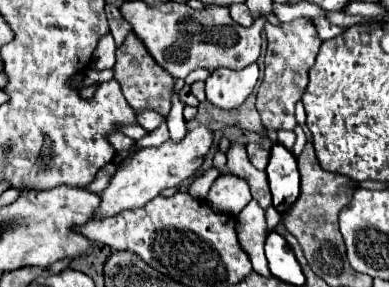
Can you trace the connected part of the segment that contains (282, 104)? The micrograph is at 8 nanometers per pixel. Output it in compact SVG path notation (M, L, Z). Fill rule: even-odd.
M298 18L288 24L266 24L264 26L268 34L268 50L266 50L266 68L264 68L264 80L258 88L258 100L256 108L260 112L262 124L268 130L294 130L296 116L294 116L294 104L302 98L306 86L308 86L308 70L314 66L316 54L320 50L320 38L312 22L306 18Z

